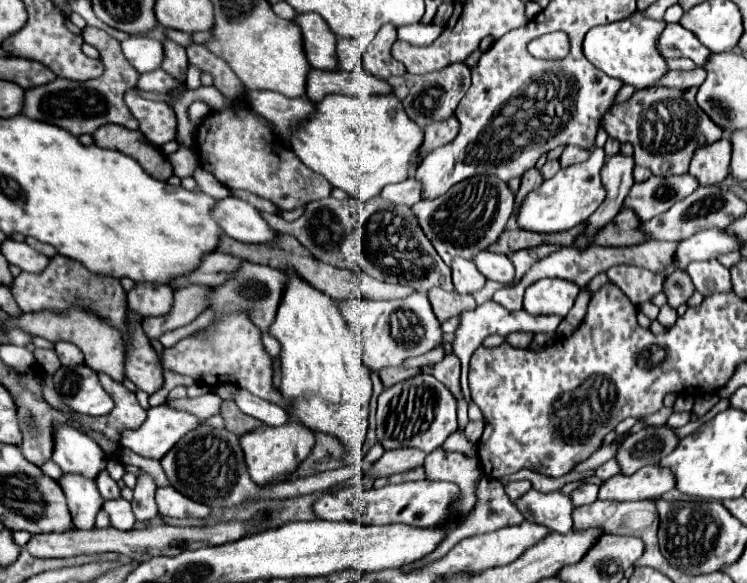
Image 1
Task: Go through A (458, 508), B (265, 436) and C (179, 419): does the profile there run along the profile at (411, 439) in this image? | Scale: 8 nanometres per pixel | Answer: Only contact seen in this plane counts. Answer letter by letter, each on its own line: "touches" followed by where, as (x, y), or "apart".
A: touches (434, 449)
B: apart
C: apart

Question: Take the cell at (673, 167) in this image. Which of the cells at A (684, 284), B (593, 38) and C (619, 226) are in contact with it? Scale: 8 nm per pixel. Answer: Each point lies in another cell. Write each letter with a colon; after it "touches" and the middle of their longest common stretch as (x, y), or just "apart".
A: apart
B: touches (646, 87)
C: apart

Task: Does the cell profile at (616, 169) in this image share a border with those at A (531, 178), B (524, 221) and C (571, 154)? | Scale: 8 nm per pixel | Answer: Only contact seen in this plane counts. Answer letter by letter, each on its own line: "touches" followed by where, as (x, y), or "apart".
A: apart
B: touches (603, 187)
C: apart

